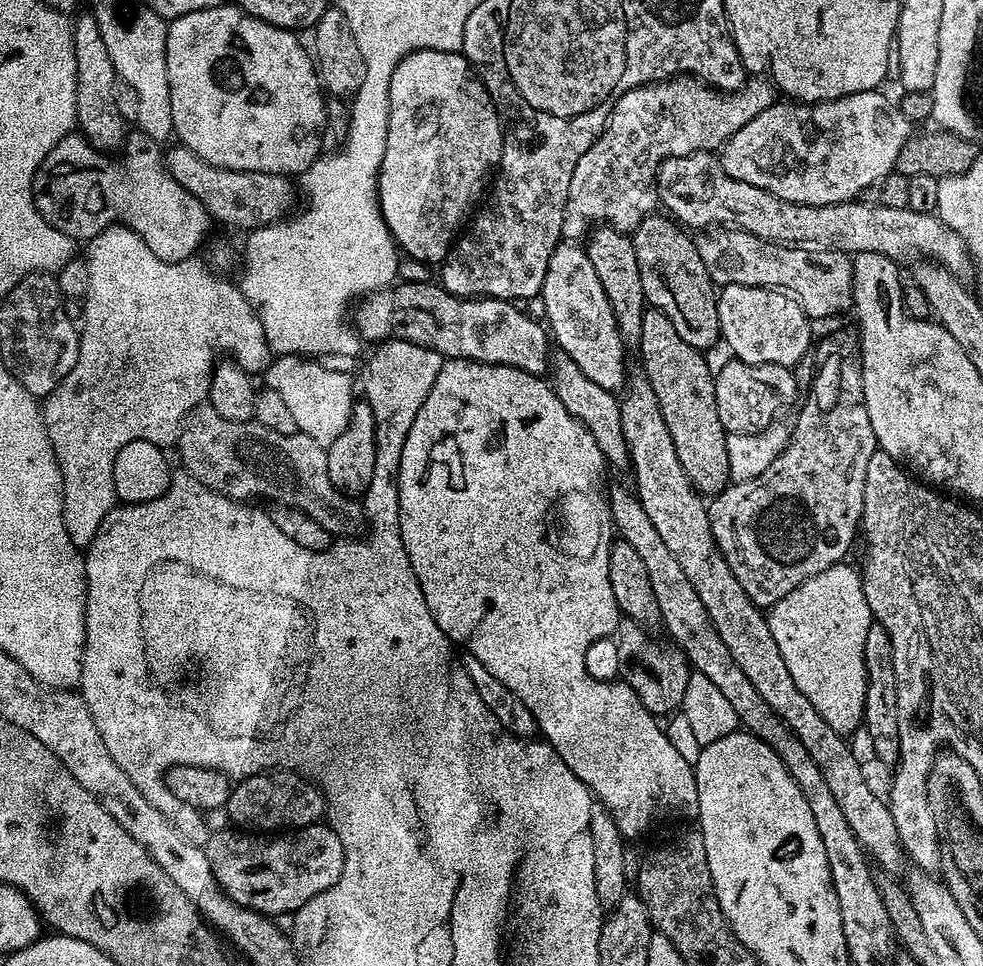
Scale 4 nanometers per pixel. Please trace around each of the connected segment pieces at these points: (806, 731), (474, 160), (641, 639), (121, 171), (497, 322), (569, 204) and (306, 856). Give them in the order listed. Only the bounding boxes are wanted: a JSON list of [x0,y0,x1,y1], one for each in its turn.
[[619,368,906,874],[376,48,505,265],[616,618,690,718],[32,130,214,262],[354,282,550,377],[562,74,778,242],[206,822,344,918]]

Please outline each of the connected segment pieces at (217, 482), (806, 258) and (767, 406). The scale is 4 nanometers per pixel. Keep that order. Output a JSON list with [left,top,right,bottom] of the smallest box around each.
[[174,402,366,538],[696,226,852,321],[714,358,797,438]]

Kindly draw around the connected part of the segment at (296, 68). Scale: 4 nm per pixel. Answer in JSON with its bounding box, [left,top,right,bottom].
[166,2,326,177]

